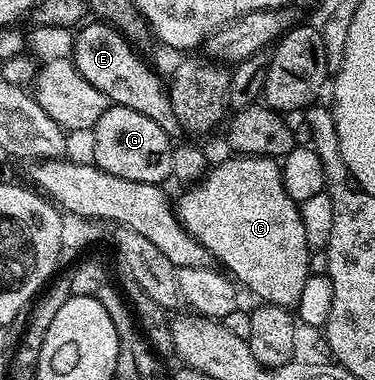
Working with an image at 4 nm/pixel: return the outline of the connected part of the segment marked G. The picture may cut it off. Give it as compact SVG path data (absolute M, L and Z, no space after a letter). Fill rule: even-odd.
M109 105L108 110L102 112L102 116L98 116L95 126L90 131L90 137L91 161L99 170L139 182L153 178L157 184L164 184L164 181L173 177L171 166L173 139L169 138L162 128L158 128L158 124L150 120L150 116L142 116L142 112L134 112L134 108Z

